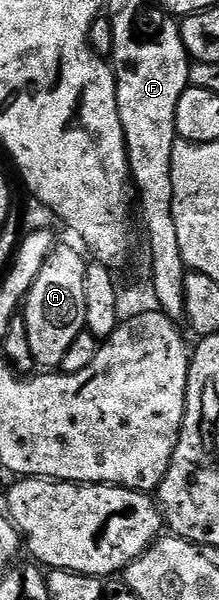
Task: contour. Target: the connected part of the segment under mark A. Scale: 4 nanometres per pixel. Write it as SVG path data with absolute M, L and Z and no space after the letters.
M56 246L41 273L37 273L37 281L33 281L33 289L21 311L22 319L31 328L29 349L36 364L43 369L62 368L69 345L73 345L85 329L85 269L88 260L83 259L84 252L80 251Z

